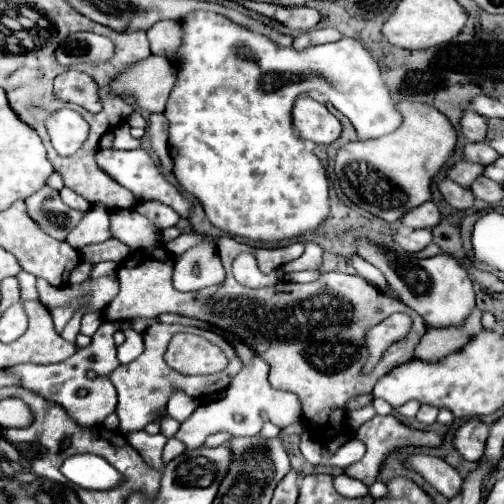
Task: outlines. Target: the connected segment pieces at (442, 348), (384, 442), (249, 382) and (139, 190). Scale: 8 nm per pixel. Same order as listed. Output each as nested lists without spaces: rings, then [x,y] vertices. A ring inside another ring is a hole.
[[[476,308],[472,316],[460,328],[442,328],[442,330],[428,330],[426,336],[414,350],[414,360],[424,362],[438,362],[440,358],[450,356],[452,352],[462,350],[474,336],[482,332],[482,312]]]
[[[392,414],[387,416],[375,415],[375,417],[366,422],[364,426],[360,426],[356,430],[356,438],[362,440],[366,444],[366,454],[360,462],[354,462],[352,466],[348,466],[344,472],[364,484],[372,484],[378,476],[378,470],[386,458],[388,452],[392,452],[394,448],[400,448],[400,446],[438,446],[442,442],[442,436],[432,432],[432,430],[414,430],[410,426],[406,426],[404,422],[400,421],[398,418]]]
[[[242,340],[236,342],[236,348],[238,348],[238,356],[244,362],[244,370],[240,370],[240,374],[236,374],[232,378],[232,382],[226,390],[226,396],[222,400],[208,402],[204,406],[196,408],[190,418],[180,424],[176,438],[180,442],[184,442],[186,448],[202,446],[202,442],[206,440],[208,434],[214,434],[220,430],[230,432],[234,436],[256,436],[266,422],[272,422],[278,428],[286,428],[294,422],[300,422],[300,418],[302,418],[300,400],[290,398],[288,392],[274,390],[268,384],[268,372],[270,372],[268,362],[258,360],[260,356],[256,356],[256,352],[252,352],[252,348],[248,348],[248,344],[244,344]]]
[[[138,148],[138,150],[100,150],[96,154],[96,164],[100,170],[104,170],[110,178],[114,178],[118,184],[122,184],[124,188],[128,188],[136,200],[160,200],[172,208],[176,208],[176,212],[180,212],[182,218],[188,218],[192,204],[188,200],[182,198],[182,194],[160,174],[160,170],[156,168],[156,164],[152,162],[152,158],[148,156],[146,150]]]

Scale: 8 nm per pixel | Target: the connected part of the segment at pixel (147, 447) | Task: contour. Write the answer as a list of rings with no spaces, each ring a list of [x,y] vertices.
[[[136,430],[136,432],[128,432],[126,434],[128,442],[140,452],[142,460],[162,472],[164,470],[164,462],[162,461],[163,449],[166,445],[166,438],[162,434],[156,434],[156,436],[150,436],[146,430]]]

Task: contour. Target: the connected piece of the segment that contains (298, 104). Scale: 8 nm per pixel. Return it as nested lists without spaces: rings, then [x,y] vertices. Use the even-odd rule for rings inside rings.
[[[310,96],[296,98],[292,120],[296,132],[304,140],[312,140],[316,144],[332,144],[342,132],[338,118],[330,114],[324,104],[312,100]]]

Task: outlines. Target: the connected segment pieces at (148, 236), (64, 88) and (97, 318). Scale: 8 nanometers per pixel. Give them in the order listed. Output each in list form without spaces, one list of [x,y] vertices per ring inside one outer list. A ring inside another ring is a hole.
[[[110,210],[110,234],[112,238],[124,242],[132,250],[154,246],[162,242],[160,230],[138,212],[130,210]]]
[[[74,70],[62,72],[54,80],[54,96],[62,102],[74,102],[92,114],[102,110],[96,82],[82,72],[74,72]]]
[[[88,312],[88,314],[84,314],[84,318],[82,318],[82,328],[80,328],[80,332],[92,336],[92,334],[100,328],[100,324],[102,324],[102,314],[100,314],[100,312]]]

